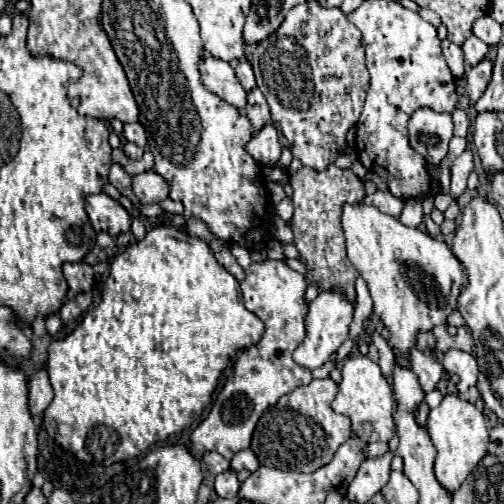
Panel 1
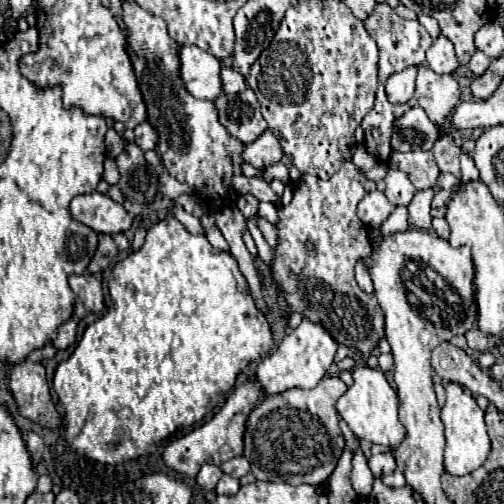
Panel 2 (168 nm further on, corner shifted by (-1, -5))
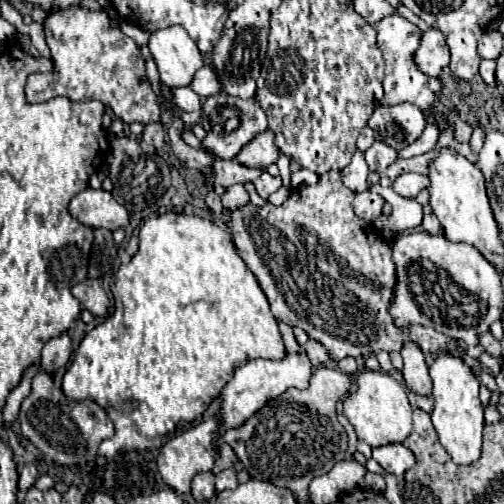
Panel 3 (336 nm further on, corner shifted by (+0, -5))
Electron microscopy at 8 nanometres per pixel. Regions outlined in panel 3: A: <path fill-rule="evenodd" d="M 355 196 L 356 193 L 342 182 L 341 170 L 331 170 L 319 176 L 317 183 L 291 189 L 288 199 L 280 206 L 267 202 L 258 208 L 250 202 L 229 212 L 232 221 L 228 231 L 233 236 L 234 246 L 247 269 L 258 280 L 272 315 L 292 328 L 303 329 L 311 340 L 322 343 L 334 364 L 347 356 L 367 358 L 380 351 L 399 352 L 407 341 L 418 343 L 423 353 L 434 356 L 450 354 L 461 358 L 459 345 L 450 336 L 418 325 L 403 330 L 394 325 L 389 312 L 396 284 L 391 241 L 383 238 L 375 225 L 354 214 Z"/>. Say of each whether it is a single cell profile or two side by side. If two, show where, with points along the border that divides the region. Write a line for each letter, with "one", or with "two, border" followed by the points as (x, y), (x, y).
A: one

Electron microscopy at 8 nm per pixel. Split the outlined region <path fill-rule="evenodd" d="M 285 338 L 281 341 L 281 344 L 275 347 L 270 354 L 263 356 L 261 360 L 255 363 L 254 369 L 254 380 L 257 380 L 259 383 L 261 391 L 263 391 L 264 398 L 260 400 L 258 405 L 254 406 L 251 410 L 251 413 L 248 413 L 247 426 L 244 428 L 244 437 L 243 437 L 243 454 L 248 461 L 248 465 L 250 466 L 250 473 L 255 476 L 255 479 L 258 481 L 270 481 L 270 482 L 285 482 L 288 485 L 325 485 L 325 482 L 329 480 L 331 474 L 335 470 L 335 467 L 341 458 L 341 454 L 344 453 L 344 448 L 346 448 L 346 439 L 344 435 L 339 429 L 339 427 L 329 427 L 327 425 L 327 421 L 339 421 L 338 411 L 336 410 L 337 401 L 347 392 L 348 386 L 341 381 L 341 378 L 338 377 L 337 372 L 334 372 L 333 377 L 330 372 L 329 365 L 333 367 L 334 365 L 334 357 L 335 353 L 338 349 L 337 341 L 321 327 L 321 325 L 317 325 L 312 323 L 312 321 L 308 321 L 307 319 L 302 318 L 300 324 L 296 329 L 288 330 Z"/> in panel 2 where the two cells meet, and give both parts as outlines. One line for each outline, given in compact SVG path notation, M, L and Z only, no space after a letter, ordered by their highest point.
M302 318L298 327L288 330L286 334L280 345L255 363L253 379L259 383L264 396L276 395L293 388L314 389L331 371L329 365L334 365L338 344L321 325Z
M337 372L321 379L314 389L293 388L276 395L264 396L258 405L248 413L247 426L244 428L243 454L250 466L250 473L258 481L285 482L288 485L325 485L344 453L346 439L339 427L329 427L327 421L339 421L336 410L337 401L347 392L348 386L341 381Z

